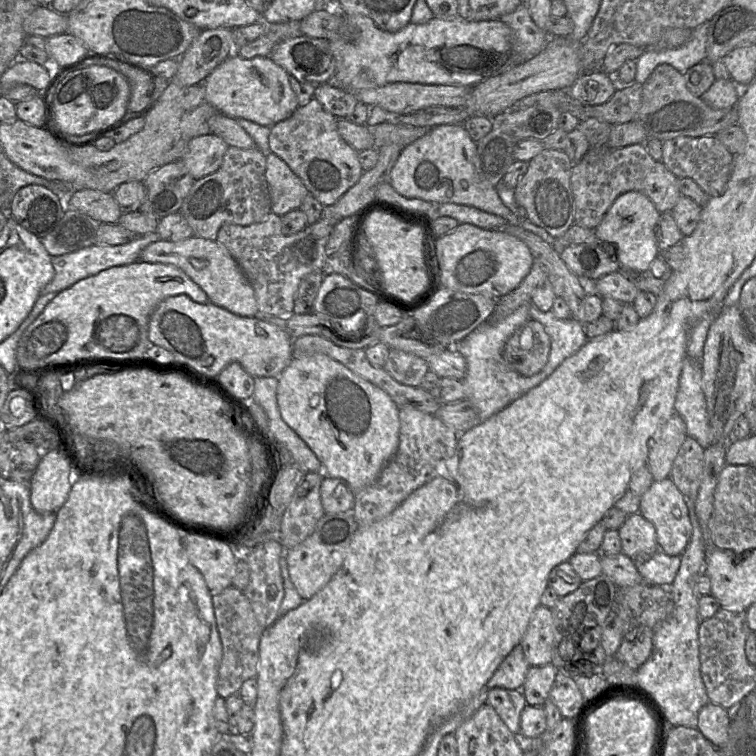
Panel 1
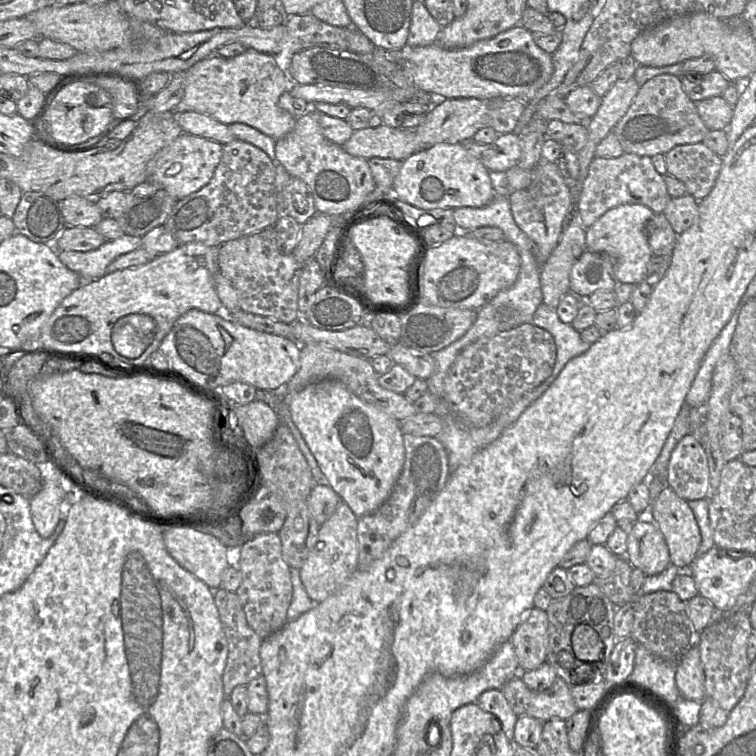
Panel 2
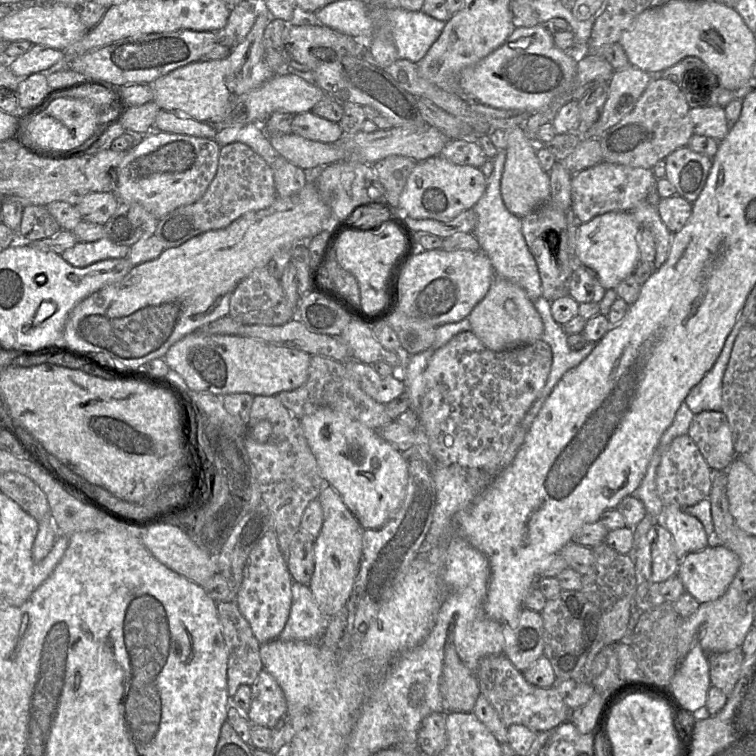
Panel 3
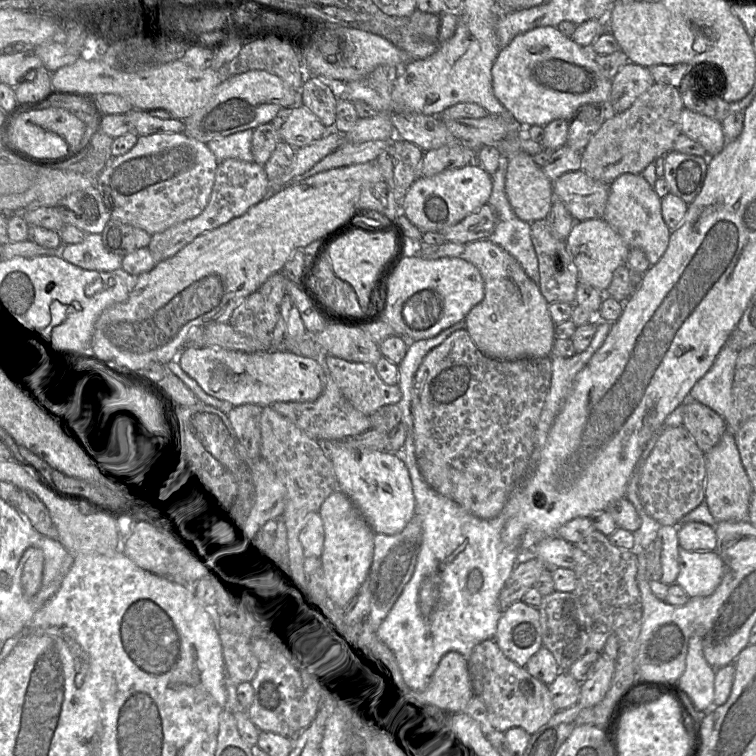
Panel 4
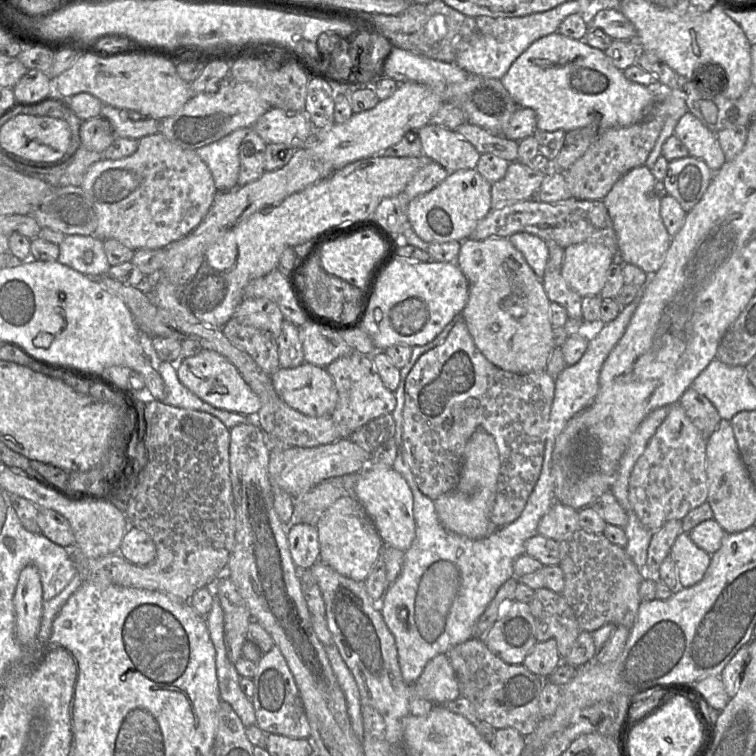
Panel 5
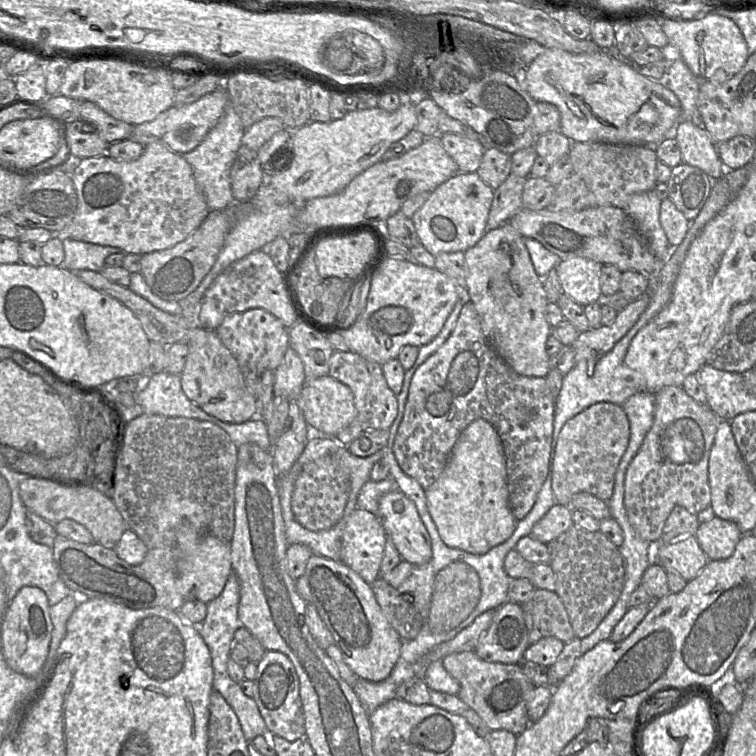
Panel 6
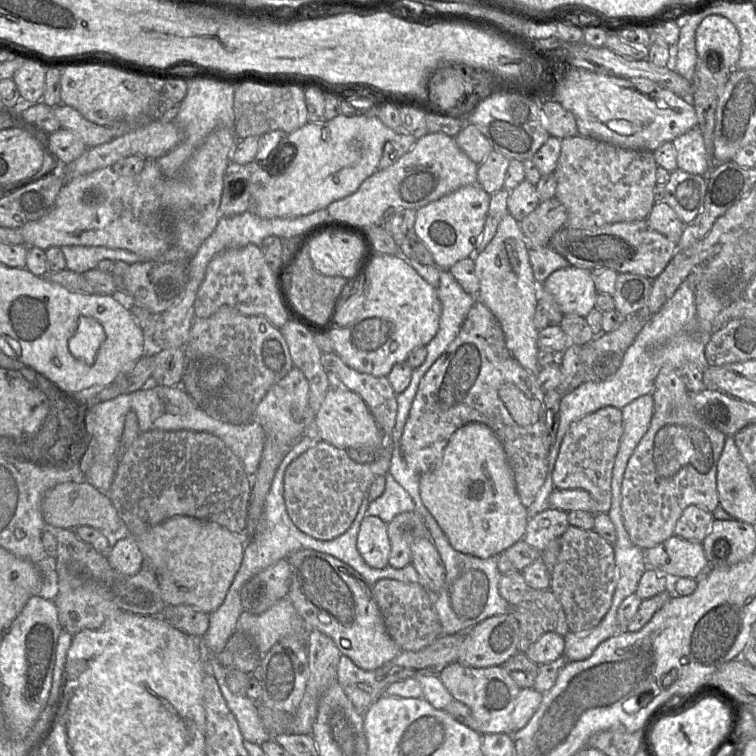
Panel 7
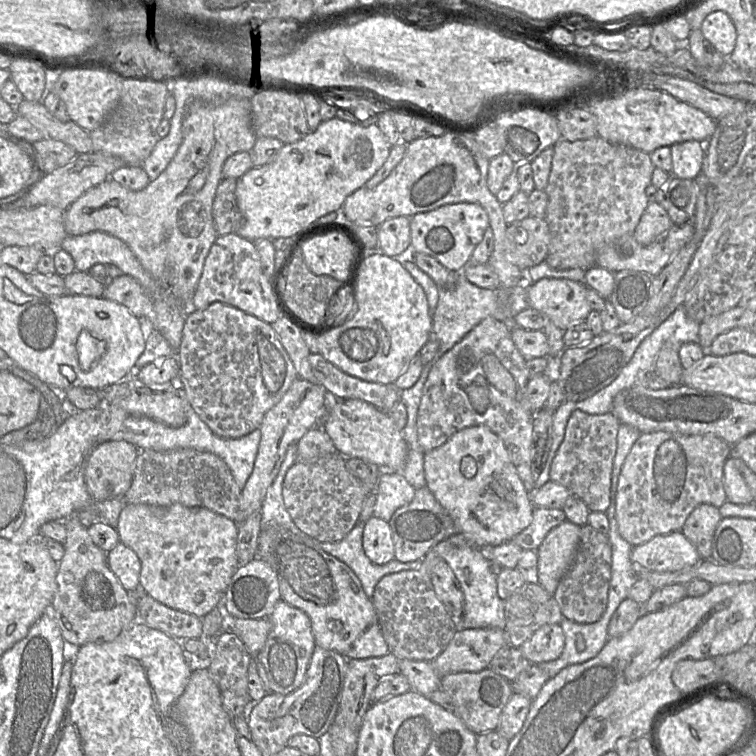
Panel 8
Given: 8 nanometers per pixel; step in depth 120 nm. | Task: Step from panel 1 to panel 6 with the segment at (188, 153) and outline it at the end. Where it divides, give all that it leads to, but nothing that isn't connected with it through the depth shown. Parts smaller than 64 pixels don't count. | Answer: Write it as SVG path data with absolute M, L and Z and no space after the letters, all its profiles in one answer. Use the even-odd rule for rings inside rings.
M150 143L145 146L142 155L135 161L120 162L113 160L106 154L98 157L82 159L80 160L79 165L76 167L73 173L72 180L78 197L78 206L72 221L59 233L55 233L55 236L60 238L61 240L70 238L102 246L116 247L121 249L122 252L125 254L144 255L154 251L171 248L179 242L182 242L202 224L202 222L205 220L210 212L205 198L196 184L193 170L190 164L184 159L182 155L173 152L169 148L159 143Z

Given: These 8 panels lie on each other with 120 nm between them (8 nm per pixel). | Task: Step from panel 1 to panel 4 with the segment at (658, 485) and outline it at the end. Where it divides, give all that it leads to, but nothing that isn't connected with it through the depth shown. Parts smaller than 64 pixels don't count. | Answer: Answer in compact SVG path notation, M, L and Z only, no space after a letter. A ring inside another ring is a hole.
M687 522L677 527L679 546L688 551L714 551L715 527L702 522Z

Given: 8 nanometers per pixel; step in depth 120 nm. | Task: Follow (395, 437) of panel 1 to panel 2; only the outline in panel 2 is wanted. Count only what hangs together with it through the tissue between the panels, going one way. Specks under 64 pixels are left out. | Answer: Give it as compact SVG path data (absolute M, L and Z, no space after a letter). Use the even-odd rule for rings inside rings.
M326 379L311 383L288 398L292 421L300 431L331 488L340 496L357 518L375 512L390 496L399 478L405 447L400 422L350 391L342 382Z

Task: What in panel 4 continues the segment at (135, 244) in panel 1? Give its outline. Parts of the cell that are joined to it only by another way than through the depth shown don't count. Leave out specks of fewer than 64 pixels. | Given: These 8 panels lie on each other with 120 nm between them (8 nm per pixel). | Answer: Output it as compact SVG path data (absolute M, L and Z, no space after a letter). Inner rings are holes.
M86 234L81 243L63 244L57 256L84 270L105 272L120 269L124 257L109 252L103 246L100 234Z

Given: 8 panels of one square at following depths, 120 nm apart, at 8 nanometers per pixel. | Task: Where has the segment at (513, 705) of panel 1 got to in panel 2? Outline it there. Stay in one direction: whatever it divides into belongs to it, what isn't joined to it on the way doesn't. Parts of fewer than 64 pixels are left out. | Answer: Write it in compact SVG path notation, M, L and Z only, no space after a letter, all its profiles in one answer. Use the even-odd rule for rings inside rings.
M491 689L482 693L475 702L484 711L490 712L497 717L501 727L509 741L514 742L514 728L518 716L514 713L499 689Z

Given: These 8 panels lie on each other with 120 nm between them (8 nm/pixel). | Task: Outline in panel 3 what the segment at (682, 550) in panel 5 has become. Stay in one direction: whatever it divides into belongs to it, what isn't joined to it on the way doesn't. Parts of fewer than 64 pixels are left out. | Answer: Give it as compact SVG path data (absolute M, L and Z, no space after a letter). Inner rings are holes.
M712 542L706 548L691 552L679 562L677 576L685 591L699 603L721 597L740 567L736 553L724 545Z

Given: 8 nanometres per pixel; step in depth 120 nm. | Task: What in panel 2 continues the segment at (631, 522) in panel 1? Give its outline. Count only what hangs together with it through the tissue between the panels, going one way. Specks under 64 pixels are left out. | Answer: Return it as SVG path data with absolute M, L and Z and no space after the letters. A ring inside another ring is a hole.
M640 514L638 520L625 530L628 533L625 558L633 568L640 569L646 576L652 576L671 564L664 535L649 517Z

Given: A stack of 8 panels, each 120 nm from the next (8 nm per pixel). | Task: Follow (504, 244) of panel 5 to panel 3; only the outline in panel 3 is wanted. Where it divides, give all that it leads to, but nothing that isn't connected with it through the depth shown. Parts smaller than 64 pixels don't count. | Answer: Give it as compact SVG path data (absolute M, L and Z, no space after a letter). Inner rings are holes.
M495 275L486 296L473 308L467 319L470 331L490 350L501 352L534 343L542 338L544 326L534 302L516 283Z

